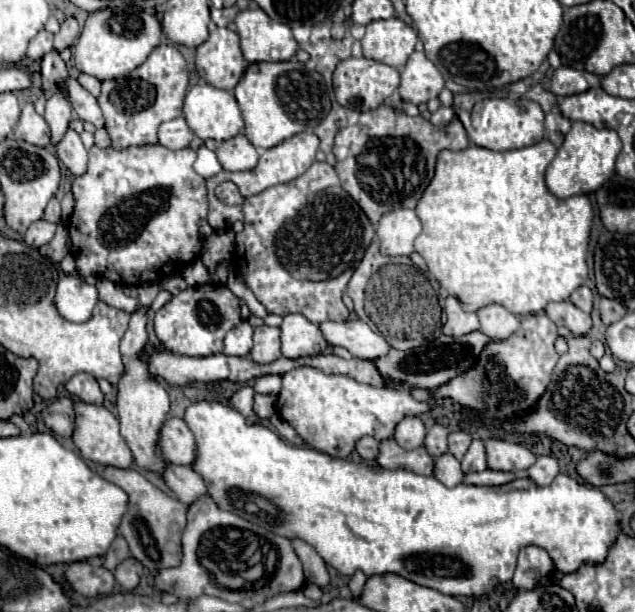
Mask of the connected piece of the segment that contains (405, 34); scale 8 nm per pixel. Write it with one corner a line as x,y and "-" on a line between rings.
397,17
371,21
361,39
363,55
367,59
381,61
395,69
405,65
409,55
415,51
415,43
417,31

